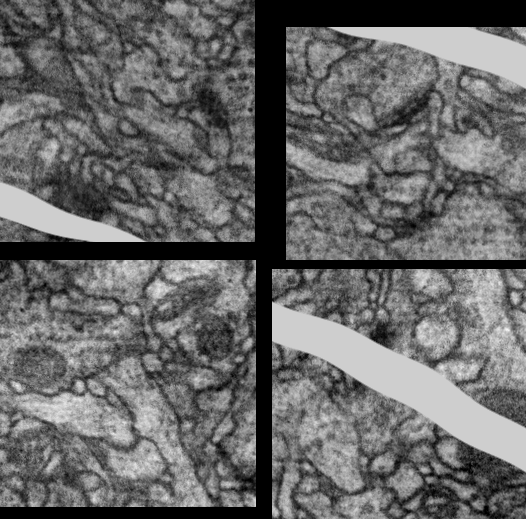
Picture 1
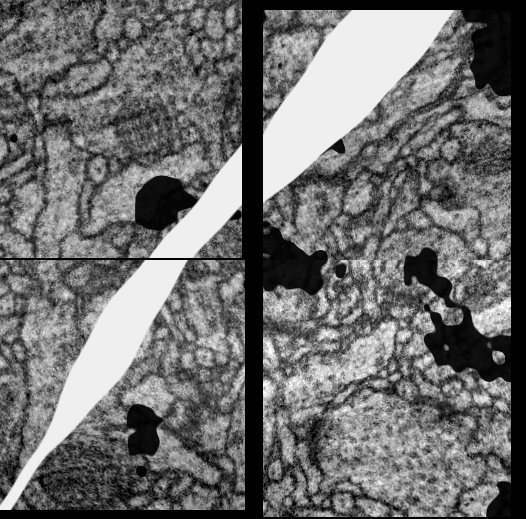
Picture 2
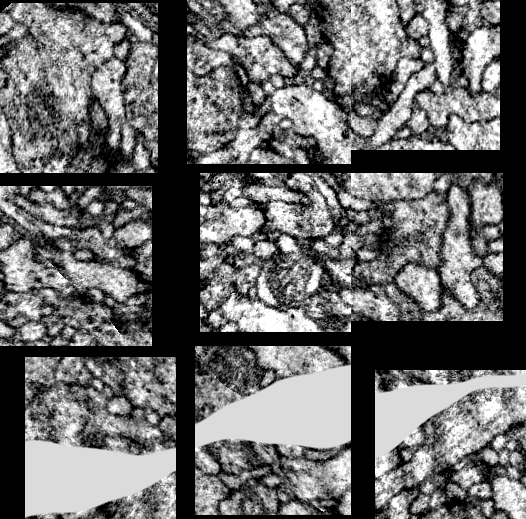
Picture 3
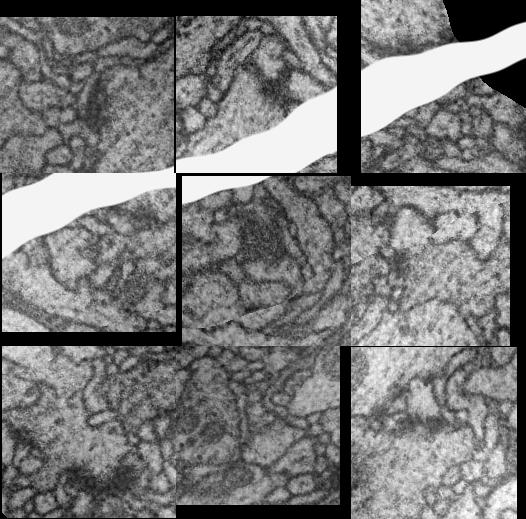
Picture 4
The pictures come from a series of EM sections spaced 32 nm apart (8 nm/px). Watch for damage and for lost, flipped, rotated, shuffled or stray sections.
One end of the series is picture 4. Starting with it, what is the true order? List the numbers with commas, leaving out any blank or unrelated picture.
4, 1, 3, 2

